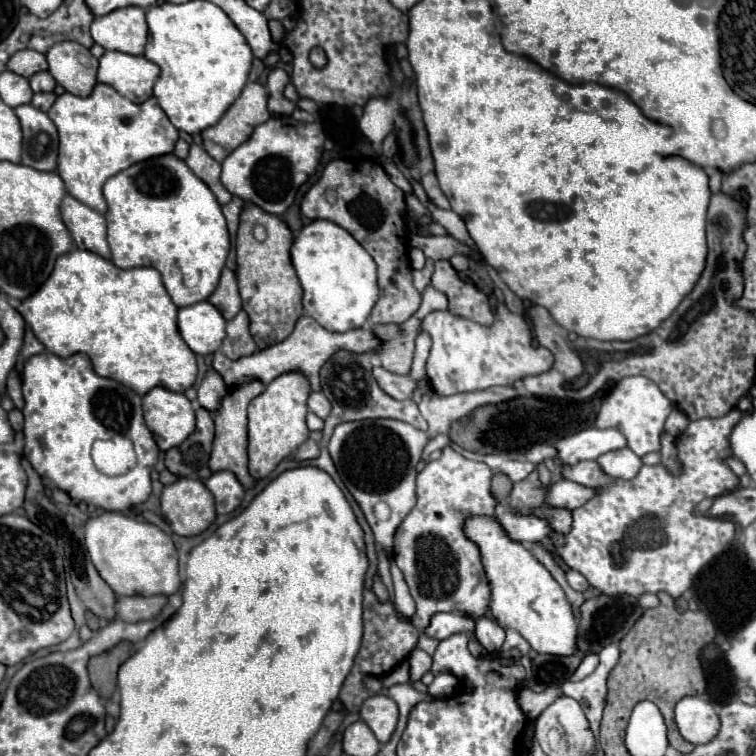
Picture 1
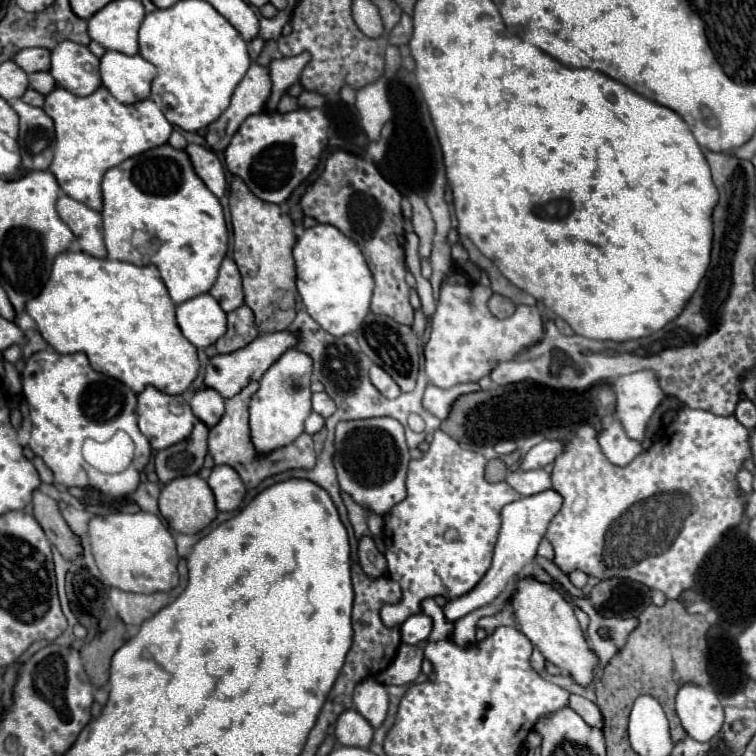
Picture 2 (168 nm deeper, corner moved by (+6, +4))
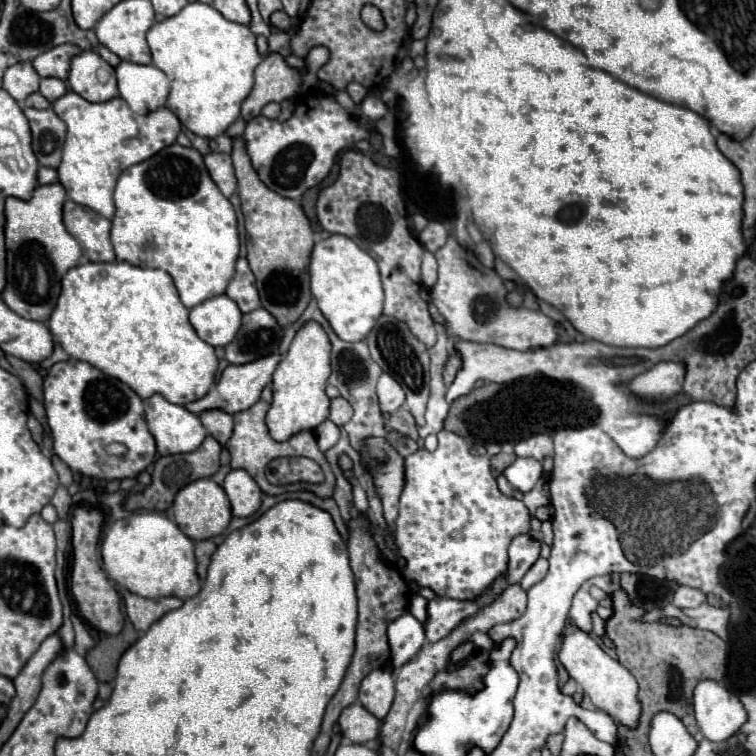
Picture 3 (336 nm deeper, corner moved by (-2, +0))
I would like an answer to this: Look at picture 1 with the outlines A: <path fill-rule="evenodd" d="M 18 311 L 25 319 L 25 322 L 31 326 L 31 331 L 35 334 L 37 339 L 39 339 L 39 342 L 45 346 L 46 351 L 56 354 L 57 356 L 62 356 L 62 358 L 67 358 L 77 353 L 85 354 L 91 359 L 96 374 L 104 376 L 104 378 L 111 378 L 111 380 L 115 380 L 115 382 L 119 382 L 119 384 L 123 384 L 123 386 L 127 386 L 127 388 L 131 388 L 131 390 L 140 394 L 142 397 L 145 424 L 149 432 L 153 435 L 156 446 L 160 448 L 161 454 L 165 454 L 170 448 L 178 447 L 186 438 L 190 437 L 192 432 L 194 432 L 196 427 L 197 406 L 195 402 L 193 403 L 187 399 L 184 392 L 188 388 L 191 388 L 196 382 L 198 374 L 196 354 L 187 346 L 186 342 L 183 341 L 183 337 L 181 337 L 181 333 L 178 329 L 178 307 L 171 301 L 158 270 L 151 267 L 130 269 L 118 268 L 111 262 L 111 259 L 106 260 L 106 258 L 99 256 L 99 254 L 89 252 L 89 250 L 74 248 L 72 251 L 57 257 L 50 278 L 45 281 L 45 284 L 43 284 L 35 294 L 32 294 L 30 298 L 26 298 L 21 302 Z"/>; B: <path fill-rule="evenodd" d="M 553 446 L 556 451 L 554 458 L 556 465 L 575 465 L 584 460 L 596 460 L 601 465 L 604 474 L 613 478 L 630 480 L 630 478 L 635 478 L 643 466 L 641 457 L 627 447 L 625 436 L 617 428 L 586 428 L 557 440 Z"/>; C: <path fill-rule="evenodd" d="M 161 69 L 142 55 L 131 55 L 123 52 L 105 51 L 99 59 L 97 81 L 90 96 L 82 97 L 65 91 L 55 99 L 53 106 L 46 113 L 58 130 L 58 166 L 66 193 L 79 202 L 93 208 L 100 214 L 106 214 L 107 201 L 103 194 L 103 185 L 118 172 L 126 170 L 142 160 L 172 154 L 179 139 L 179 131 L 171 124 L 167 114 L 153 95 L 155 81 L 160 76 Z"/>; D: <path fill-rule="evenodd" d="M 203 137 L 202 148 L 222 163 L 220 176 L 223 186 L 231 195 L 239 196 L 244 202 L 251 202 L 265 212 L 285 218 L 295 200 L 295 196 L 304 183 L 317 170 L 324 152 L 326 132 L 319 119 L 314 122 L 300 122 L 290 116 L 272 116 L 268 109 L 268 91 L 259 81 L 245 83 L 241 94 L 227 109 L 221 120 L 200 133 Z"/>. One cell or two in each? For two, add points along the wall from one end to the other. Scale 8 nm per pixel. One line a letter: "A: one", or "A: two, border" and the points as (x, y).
A: two, border (183, 393), (156, 385), (142, 397)
B: two, border (626, 446), (602, 453), (595, 459)
C: two, border (98, 83), (110, 85), (119, 94), (135, 103), (141, 103), (148, 97), (151, 97)
D: two, border (272, 117), (260, 123), (247, 139), (222, 163)

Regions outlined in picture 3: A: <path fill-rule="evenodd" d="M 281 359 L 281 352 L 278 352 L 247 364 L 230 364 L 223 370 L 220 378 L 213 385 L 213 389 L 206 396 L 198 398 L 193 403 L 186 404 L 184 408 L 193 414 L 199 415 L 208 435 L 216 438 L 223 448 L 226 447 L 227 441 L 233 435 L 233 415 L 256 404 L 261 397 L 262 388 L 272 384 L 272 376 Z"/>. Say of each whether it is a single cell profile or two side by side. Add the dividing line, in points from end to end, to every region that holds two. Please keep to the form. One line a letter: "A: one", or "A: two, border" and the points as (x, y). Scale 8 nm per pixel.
A: two, border (197, 414), (207, 409), (221, 409), (232, 415)

